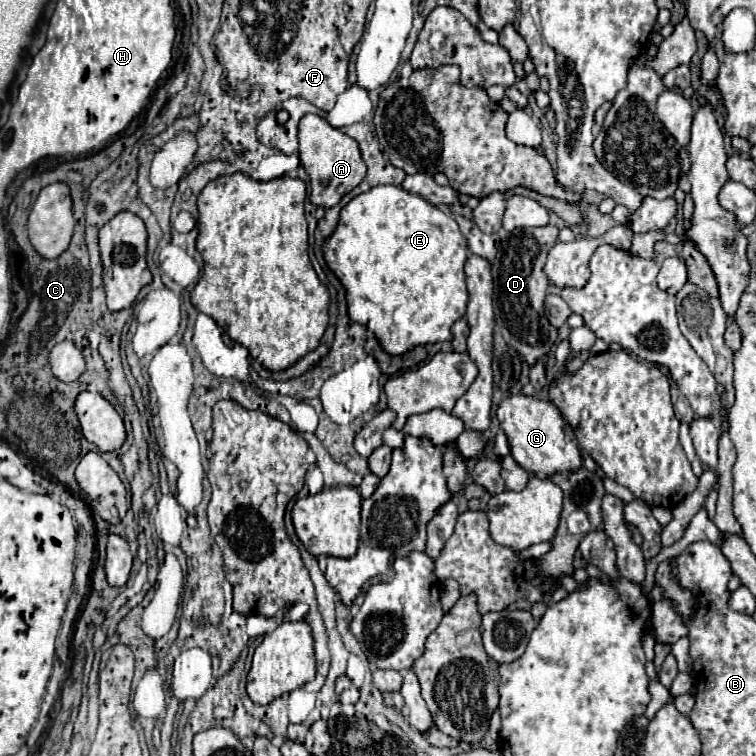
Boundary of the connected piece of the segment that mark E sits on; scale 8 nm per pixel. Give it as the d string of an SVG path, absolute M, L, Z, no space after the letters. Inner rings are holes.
M379 185L369 189L367 193L361 193L357 197L353 197L343 209L341 209L341 219L339 225L335 229L335 233L325 241L325 261L329 265L329 269L337 275L337 279L343 283L345 291L347 291L347 305L349 305L349 317L361 325L365 325L367 329L371 329L377 337L377 341L381 343L381 347L389 353L389 355L403 355L407 351L411 351L417 345L427 345L427 343L439 343L439 341L451 341L451 327L455 321L459 321L465 315L467 309L467 283L465 283L465 263L469 257L469 247L465 237L461 235L455 219L447 217L443 211L439 211L435 205L431 205L427 199L413 195L409 191L405 191L403 187L397 185Z

